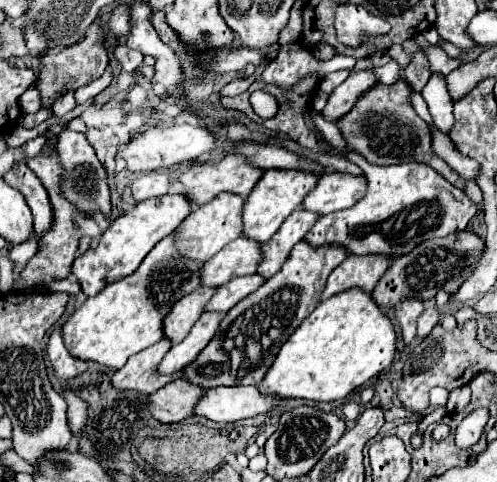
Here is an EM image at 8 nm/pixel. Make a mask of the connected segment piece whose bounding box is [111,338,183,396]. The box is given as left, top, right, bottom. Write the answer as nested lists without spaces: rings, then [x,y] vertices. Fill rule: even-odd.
[[[163,338],[161,342],[141,350],[141,354],[133,354],[133,358],[129,358],[129,362],[113,374],[111,386],[117,390],[135,390],[139,394],[149,396],[161,386],[165,386],[165,382],[171,382],[173,378],[181,378],[183,370],[171,376],[161,376],[155,372],[157,362],[161,362],[161,358],[169,348],[171,348],[169,342]]]

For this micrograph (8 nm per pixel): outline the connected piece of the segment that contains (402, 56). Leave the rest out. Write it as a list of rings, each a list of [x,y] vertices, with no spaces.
[[[391,46],[387,50],[387,54],[391,56],[391,60],[395,60],[399,64],[399,68],[407,68],[411,64],[411,54],[407,54],[401,46]]]

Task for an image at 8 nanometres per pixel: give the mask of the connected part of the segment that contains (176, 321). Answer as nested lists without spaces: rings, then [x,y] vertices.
[[[197,288],[193,290],[193,294],[187,294],[173,304],[169,314],[163,318],[163,334],[171,342],[171,346],[179,344],[181,338],[189,334],[213,294],[215,288]]]

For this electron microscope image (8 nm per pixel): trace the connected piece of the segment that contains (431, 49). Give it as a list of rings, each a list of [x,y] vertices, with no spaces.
[[[417,34],[414,40],[427,53],[432,74],[442,73],[447,75],[462,64],[459,59],[448,57],[438,46],[429,44],[421,34]]]

